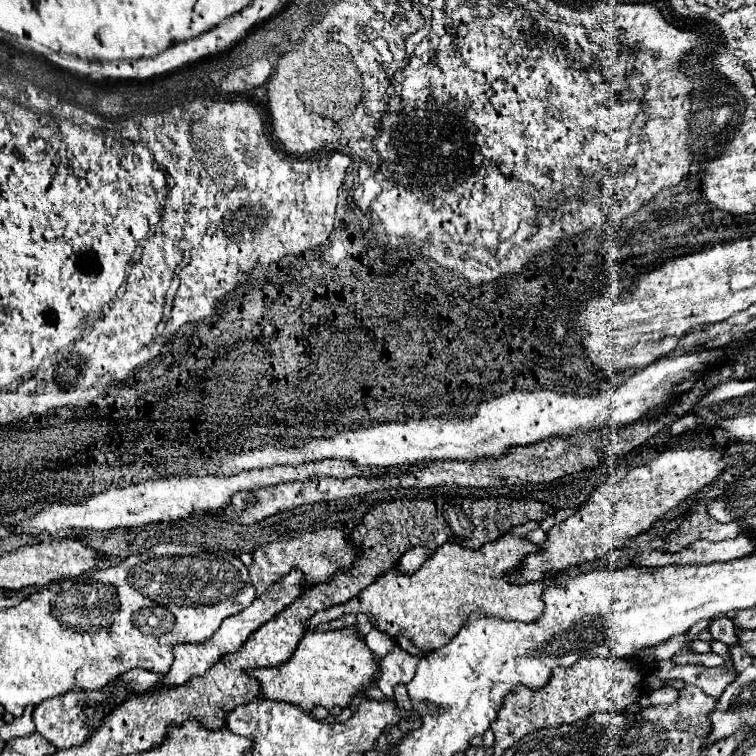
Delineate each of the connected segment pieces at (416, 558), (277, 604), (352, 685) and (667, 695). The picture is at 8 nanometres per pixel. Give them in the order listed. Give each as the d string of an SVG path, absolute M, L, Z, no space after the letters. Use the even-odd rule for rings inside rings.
M425 547L409 549L409 551L401 557L401 561L399 561L399 569L405 571L405 573L413 573L413 571L417 571L431 555L433 555L433 551L427 551Z
M291 571L289 575L285 575L283 579L279 579L277 583L273 583L261 597L257 597L245 611L227 617L221 627L215 631L215 635L211 635L205 643L181 643L173 647L173 665L167 671L167 675L163 675L163 679L155 685L155 687L179 687L181 683L187 683L191 677L195 675L203 675L211 665L215 665L223 655L227 653L235 653L241 649L241 645L247 641L247 637L257 631L261 625L265 625L271 617L275 617L279 611L283 611L287 605L291 605L297 595L299 595L299 583L303 581L303 573L299 571Z
M339 629L327 633L307 631L287 663L271 669L249 669L247 675L257 679L261 693L259 699L285 701L311 713L317 705L325 707L327 711L331 711L335 705L347 707L355 691L371 685L371 677L377 669L379 665L365 641L355 637L355 629Z
M661 687L661 689L655 689L655 691L649 691L649 693L643 693L639 695L637 699L637 705L639 707L651 707L651 705L671 705L677 701L677 689L675 687Z

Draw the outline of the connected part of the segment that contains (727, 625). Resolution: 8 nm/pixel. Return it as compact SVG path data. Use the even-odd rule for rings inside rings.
M721 617L721 619L715 619L711 625L709 625L709 633L713 639L717 641L723 641L725 645L737 645L739 639L735 635L735 625L731 619L727 617Z

